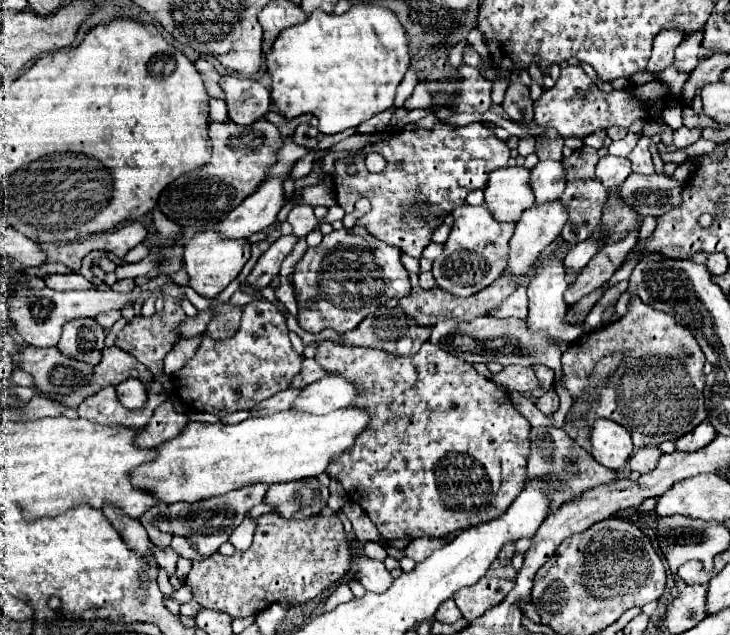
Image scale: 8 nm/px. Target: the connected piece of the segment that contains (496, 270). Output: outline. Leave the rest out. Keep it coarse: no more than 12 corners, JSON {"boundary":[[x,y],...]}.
{"boundary":[[460,206],[436,286],[454,296],[488,288],[508,264],[514,224]]}

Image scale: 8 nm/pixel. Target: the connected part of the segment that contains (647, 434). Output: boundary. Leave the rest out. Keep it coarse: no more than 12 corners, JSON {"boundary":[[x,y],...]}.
{"boundary":[[636,298],[562,354],[572,400],[624,352],[588,420],[636,448],[706,420],[696,338]]}

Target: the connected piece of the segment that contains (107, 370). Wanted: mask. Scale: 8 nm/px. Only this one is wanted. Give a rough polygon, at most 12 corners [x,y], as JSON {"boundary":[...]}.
{"boundary":[[116,346],[104,348],[92,384],[68,398],[80,404],[128,378],[154,380],[148,368]]}

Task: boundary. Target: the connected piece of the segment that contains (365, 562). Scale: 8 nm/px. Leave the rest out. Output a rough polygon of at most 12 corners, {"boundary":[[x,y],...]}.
{"boundary":[[358,554],[354,570],[368,592],[386,592],[392,574],[382,562]]}

